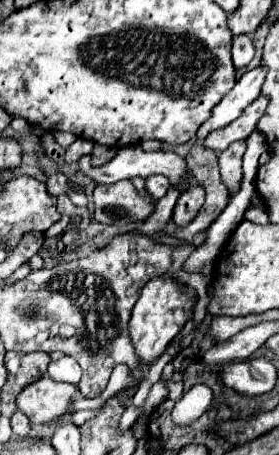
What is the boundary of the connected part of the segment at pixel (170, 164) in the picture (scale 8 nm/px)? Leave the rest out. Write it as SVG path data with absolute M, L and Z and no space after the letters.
M131 145L131 147L121 147L117 151L117 155L103 167L91 167L91 155L85 155L79 159L79 167L85 171L85 175L93 177L95 183L115 183L115 181L121 181L121 179L131 179L131 177L149 177L153 173L163 173L167 179L169 179L169 185L171 187L177 187L179 193L187 191L191 187L191 181L193 181L193 175L189 173L189 167L185 163L185 159L181 159L177 153L173 151L151 151L151 153L145 153L139 145Z

